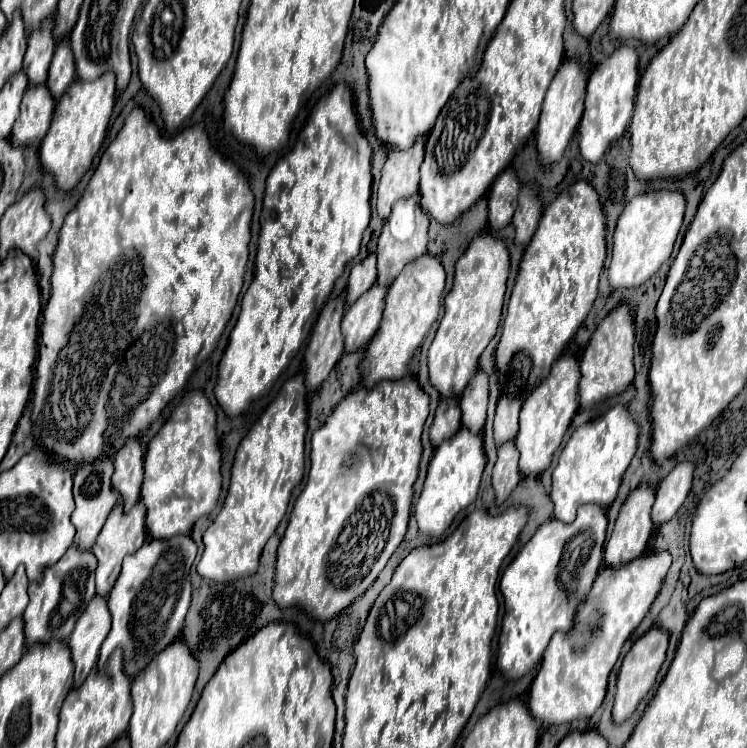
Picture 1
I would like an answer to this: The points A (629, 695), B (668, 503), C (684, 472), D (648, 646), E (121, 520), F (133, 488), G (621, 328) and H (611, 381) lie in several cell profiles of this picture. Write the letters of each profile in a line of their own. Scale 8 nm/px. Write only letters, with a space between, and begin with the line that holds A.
A D
B C
E
F
G H

